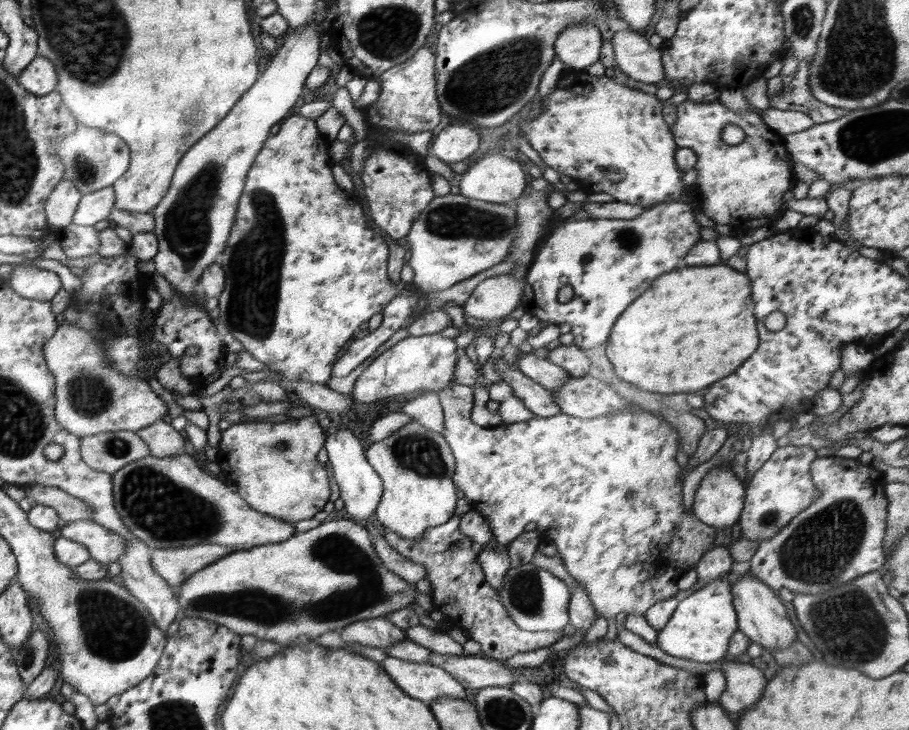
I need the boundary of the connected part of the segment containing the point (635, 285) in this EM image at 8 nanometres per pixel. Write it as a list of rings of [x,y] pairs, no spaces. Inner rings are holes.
[[[684,201],[662,202],[645,207],[645,212],[636,218],[626,219],[594,219],[569,221],[554,216],[549,222],[543,240],[534,251],[534,260],[525,277],[526,288],[523,290],[521,304],[526,313],[536,316],[540,321],[571,324],[574,345],[580,349],[590,350],[602,342],[607,342],[613,324],[626,306],[630,306],[644,290],[650,288],[652,280],[660,274],[678,268],[680,258],[684,258],[698,241],[700,227],[695,219],[690,203]],[[571,286],[574,291],[570,302],[560,303],[558,290]]]

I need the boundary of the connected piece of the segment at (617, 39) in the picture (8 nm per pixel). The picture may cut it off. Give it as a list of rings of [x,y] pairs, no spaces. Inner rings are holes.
[[[627,29],[616,32],[611,43],[620,75],[641,83],[663,84],[662,49],[650,45],[645,35]]]

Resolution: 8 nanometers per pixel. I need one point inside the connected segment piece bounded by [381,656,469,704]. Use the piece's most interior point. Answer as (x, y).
(425, 681)

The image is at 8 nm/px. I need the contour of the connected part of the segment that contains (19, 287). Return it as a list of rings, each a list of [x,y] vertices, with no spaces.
[[[34,265],[9,266],[7,281],[20,296],[37,301],[52,302],[64,286],[61,277],[54,271]]]

